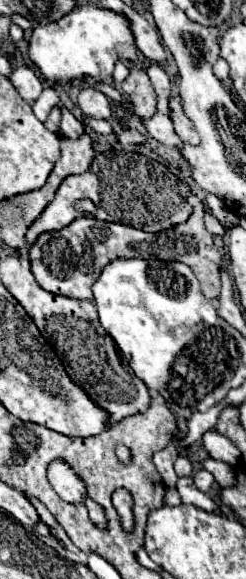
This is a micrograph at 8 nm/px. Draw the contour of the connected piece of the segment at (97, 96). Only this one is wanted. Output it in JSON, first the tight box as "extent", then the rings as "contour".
{"extent":[76,87,112,119],"contour":[[[86,87],[78,93],[76,105],[82,109],[86,117],[92,117],[92,119],[108,119],[112,115],[108,97],[102,91],[92,89],[92,87]]]}

